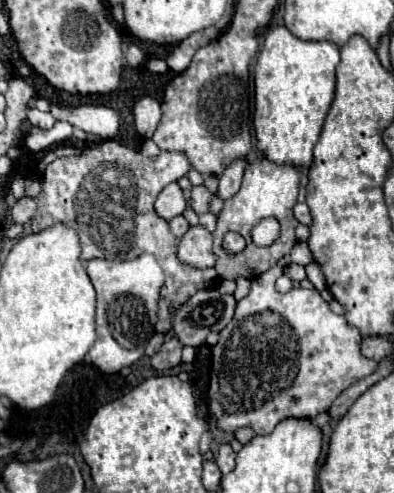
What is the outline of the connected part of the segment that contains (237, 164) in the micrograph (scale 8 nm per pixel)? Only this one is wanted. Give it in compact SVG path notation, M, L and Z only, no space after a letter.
M236 158L230 166L226 166L220 178L220 188L218 188L218 196L222 200L228 200L238 192L242 176L244 176L244 168L246 168L246 158Z

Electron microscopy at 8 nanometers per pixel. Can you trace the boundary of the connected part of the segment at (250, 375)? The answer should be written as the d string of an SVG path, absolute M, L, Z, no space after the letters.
M298 241L292 248L291 252L284 256L274 267L266 272L266 274L260 274L258 278L252 280L252 290L246 298L242 298L236 306L236 314L232 318L232 322L220 332L220 340L218 344L212 348L212 354L214 354L214 366L212 366L212 378L210 378L210 414L214 418L214 424L216 428L220 428L222 432L228 432L228 434L234 434L238 428L242 426L250 426L256 434L270 434L274 430L274 426L286 418L314 418L316 414L320 412L326 412L330 408L330 404L334 402L334 398L346 390L348 386L352 386L354 382L362 380L364 376L370 376L372 372L378 370L378 360L368 360L368 358L362 358L362 352L360 352L360 332L356 328L352 328L342 316L334 314L328 304L320 298L320 294L316 290L304 290L304 288L292 288L290 292L286 294L278 294L275 288L275 282L283 274L284 267L290 263L306 266L314 261L314 258L306 244L306 242Z

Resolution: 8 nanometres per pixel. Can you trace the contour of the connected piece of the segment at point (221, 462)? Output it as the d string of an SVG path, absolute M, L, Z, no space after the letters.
M222 444L220 452L218 452L218 458L216 458L216 464L220 466L222 474L228 474L234 468L234 460L236 460L236 454L234 454L232 446L230 444Z

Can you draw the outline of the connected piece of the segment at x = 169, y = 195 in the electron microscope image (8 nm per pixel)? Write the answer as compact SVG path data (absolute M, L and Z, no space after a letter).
M176 182L168 184L168 186L156 196L154 210L156 210L158 216L164 218L164 220L172 220L174 216L182 214L182 212L186 210L186 200L184 200L182 188L180 188Z

